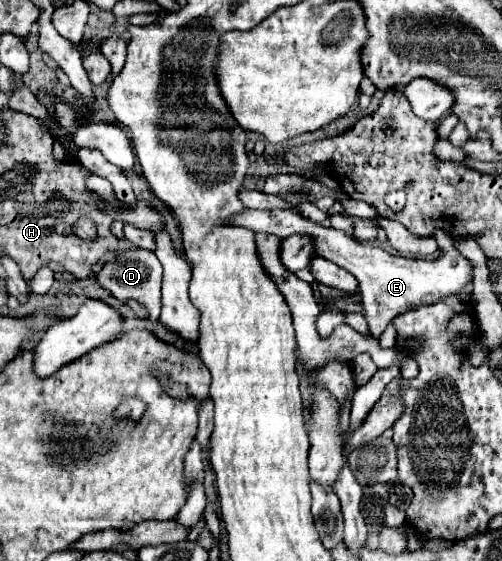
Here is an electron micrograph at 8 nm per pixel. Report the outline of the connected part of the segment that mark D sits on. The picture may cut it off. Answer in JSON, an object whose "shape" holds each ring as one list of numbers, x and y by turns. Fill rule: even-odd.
{"shape":[[131,249,123,253,115,263,107,263,101,273,97,273,97,281,101,287,111,291,117,299,127,301,127,299,137,299,149,309,149,319,157,321,159,319,159,309,161,309,161,263,155,255,155,251,149,249]]}

